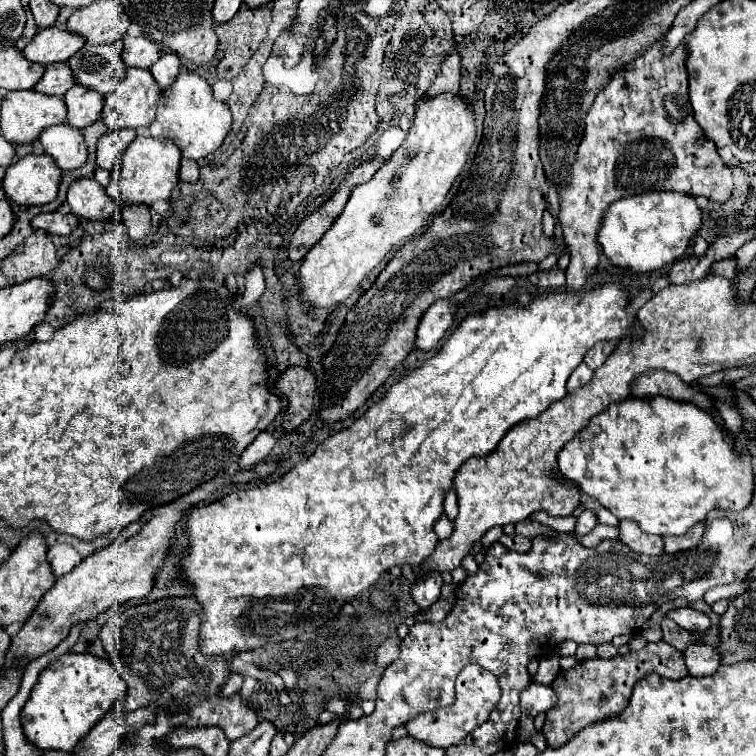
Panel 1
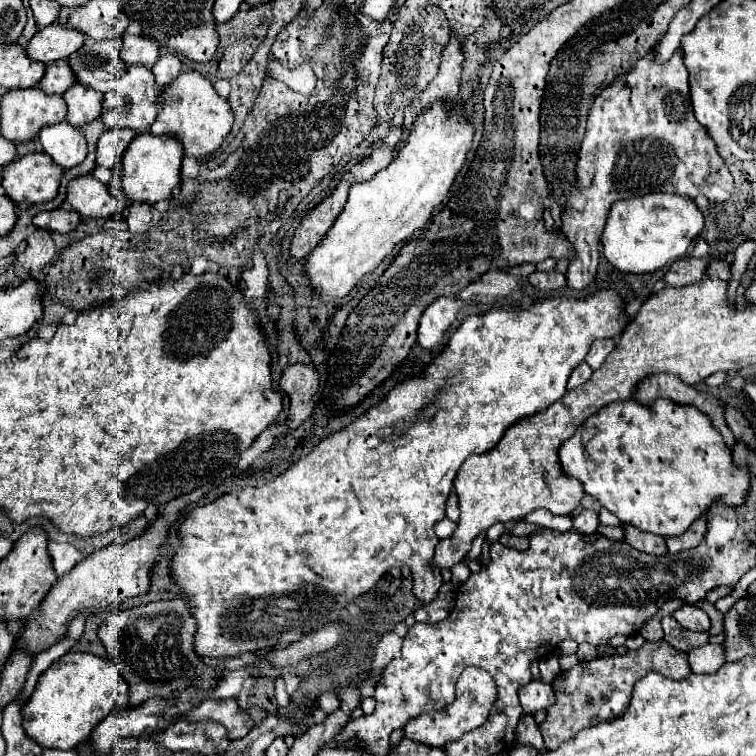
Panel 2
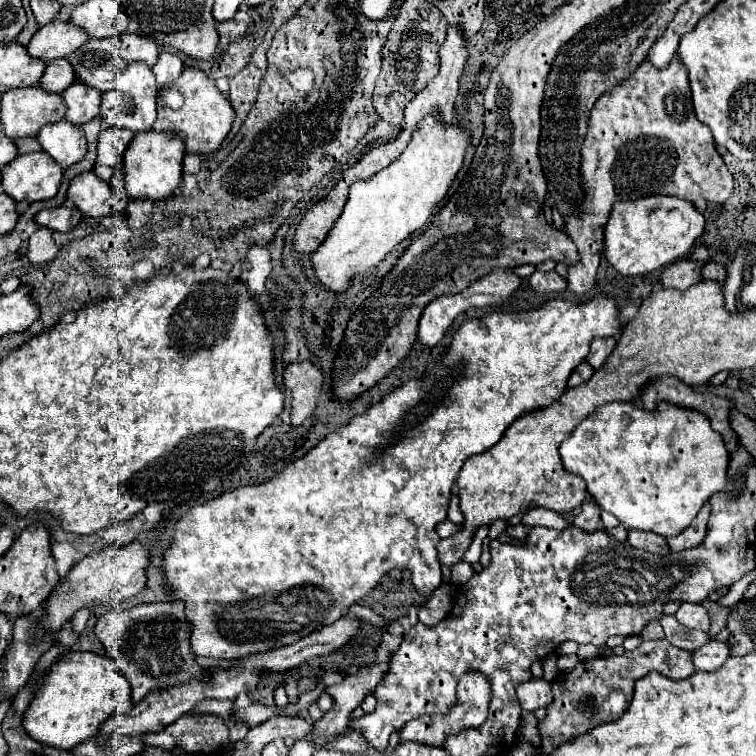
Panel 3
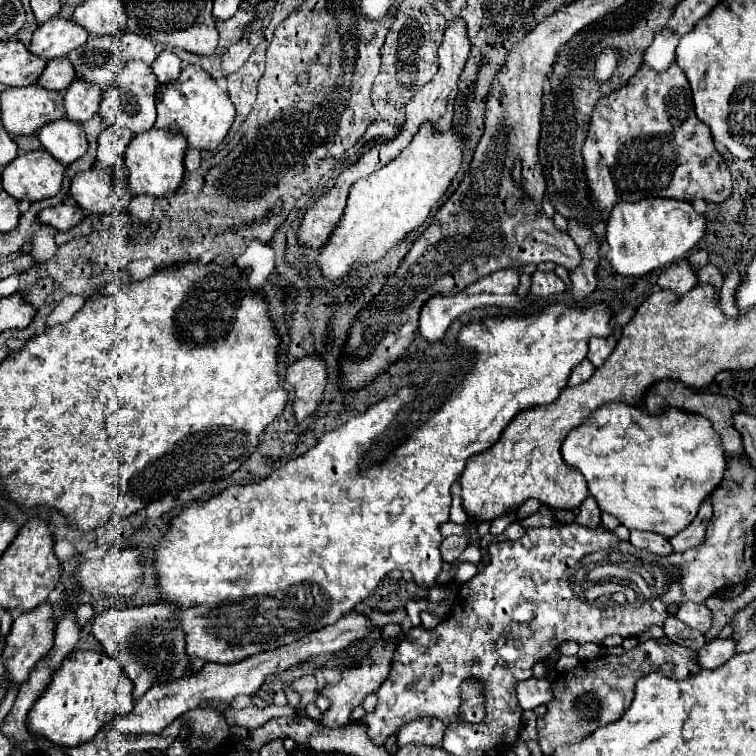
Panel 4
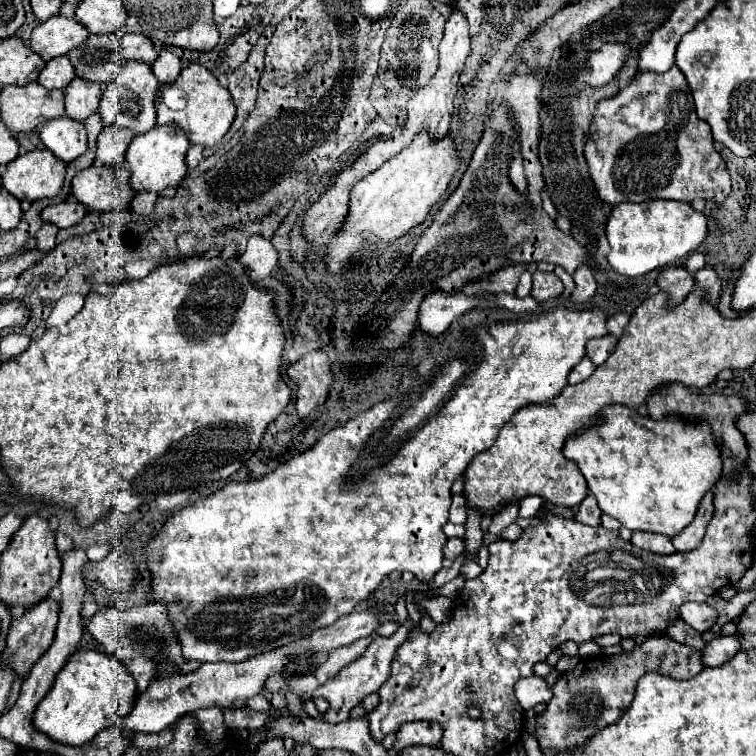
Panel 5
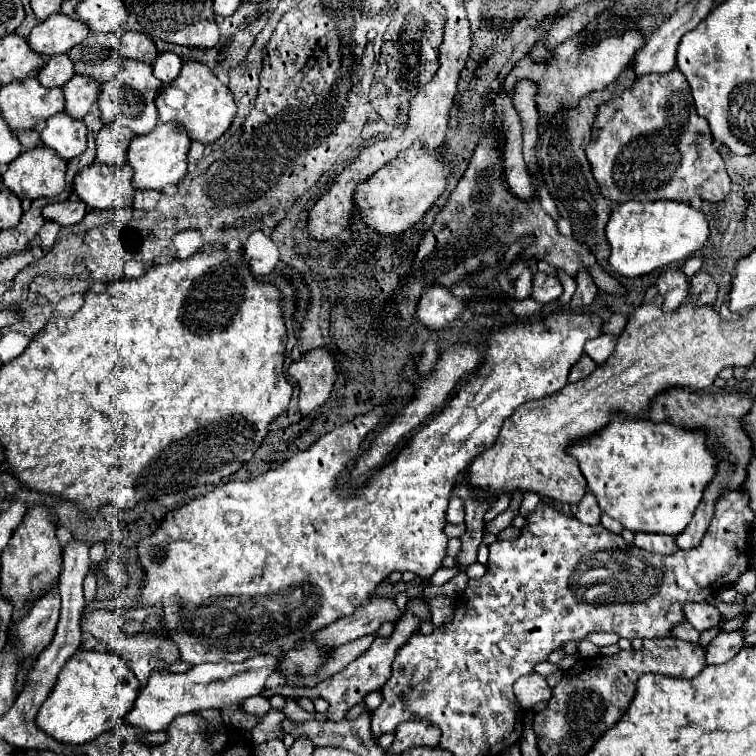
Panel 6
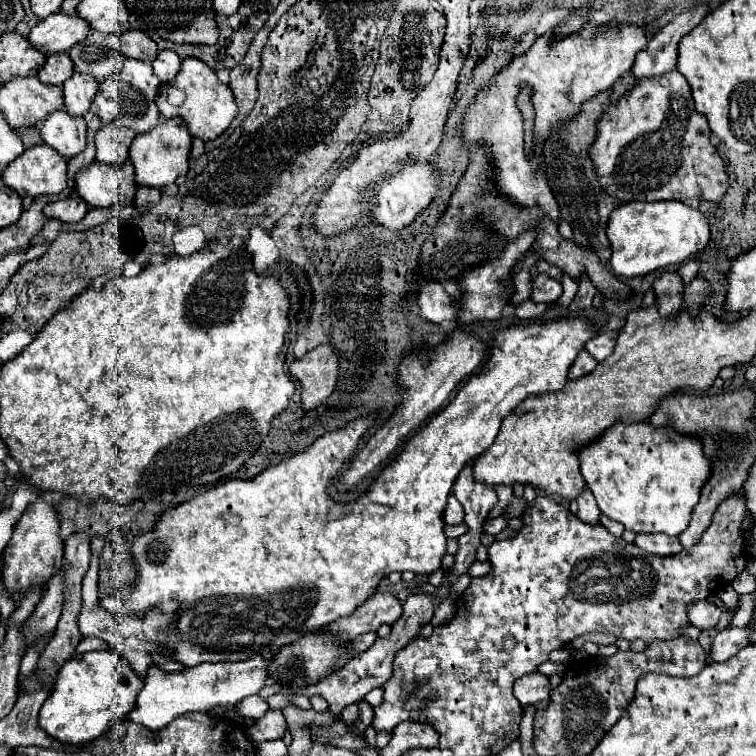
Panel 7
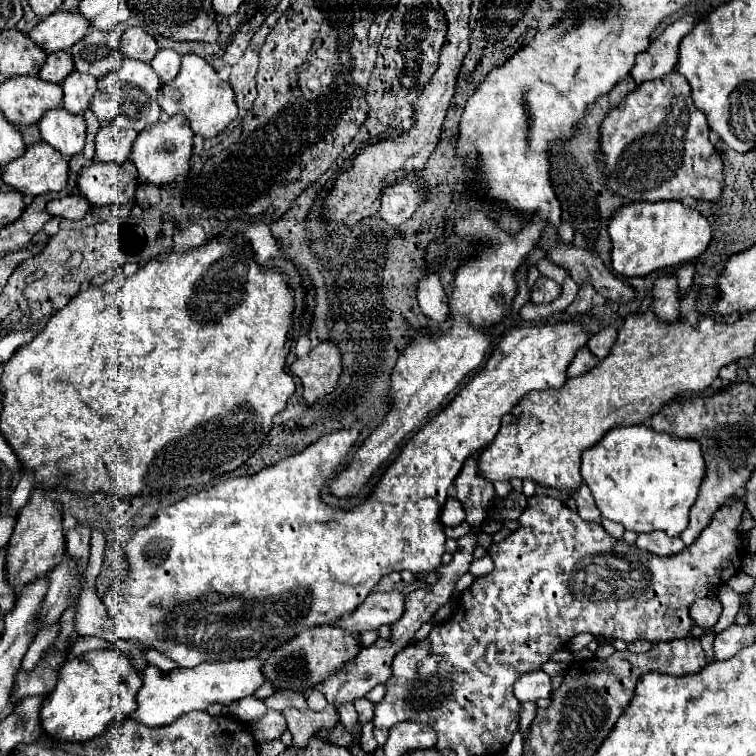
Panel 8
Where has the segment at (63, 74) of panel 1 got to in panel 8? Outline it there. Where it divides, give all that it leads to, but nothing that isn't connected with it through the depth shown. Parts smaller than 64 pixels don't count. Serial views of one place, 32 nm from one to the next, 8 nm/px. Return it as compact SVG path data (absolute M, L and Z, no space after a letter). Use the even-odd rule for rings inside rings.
M60 52L60 54L48 54L44 66L40 68L38 76L46 82L52 84L60 84L64 82L64 78L68 78L68 74L72 74L74 70L74 62L70 52Z

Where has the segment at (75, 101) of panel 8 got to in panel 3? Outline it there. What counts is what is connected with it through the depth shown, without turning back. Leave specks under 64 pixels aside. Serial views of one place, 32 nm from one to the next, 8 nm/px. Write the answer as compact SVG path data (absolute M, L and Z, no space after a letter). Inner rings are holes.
M76 80L62 96L64 96L66 106L68 106L66 120L76 124L76 126L90 122L100 112L102 92L92 88L92 86L84 86L84 82Z

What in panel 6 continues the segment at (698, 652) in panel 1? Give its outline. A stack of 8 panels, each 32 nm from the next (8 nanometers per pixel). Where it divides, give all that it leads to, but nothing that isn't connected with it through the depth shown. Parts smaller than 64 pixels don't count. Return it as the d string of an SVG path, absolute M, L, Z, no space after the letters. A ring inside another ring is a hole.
M720 632L706 648L706 664L724 664L744 646L744 632Z

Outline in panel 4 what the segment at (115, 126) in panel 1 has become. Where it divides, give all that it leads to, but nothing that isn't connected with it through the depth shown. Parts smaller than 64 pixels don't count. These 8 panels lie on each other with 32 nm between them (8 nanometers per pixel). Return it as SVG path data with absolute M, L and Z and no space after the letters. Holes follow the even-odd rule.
M128 62L124 70L118 74L114 86L110 86L102 94L100 102L100 118L106 126L124 126L132 130L134 134L146 132L154 126L156 122L156 92L158 92L158 82L150 66L144 66L144 62Z

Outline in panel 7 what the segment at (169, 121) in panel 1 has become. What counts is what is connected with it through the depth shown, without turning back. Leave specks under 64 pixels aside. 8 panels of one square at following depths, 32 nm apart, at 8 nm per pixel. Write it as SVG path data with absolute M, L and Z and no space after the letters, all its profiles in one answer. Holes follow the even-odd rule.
M196 58L182 60L182 68L180 68L178 76L174 78L172 84L162 88L160 96L156 98L156 106L158 106L162 118L166 118L166 120L168 118L182 118L190 130L190 136L200 138L204 142L218 138L230 126L230 122L236 118L236 102L234 102L232 90L218 80L214 70L210 70L202 60L196 60ZM170 86L184 92L186 98L184 98L182 106L172 106L168 102L168 88Z

